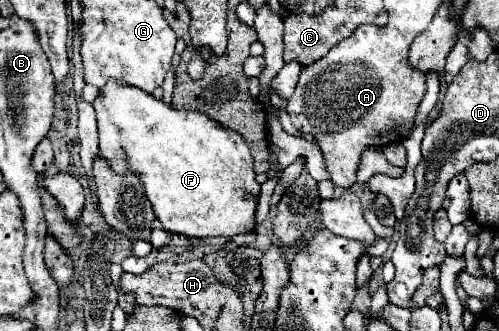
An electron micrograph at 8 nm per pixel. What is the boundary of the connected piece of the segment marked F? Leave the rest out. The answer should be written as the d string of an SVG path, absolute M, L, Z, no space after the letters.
M108 82L108 86L94 100L100 134L100 154L110 162L116 172L136 172L146 188L146 196L160 218L164 230L186 234L190 238L246 234L254 230L254 216L260 196L260 184L252 168L250 148L238 132L232 132L204 114L174 110L172 106L156 100L152 94L124 86L122 82Z

